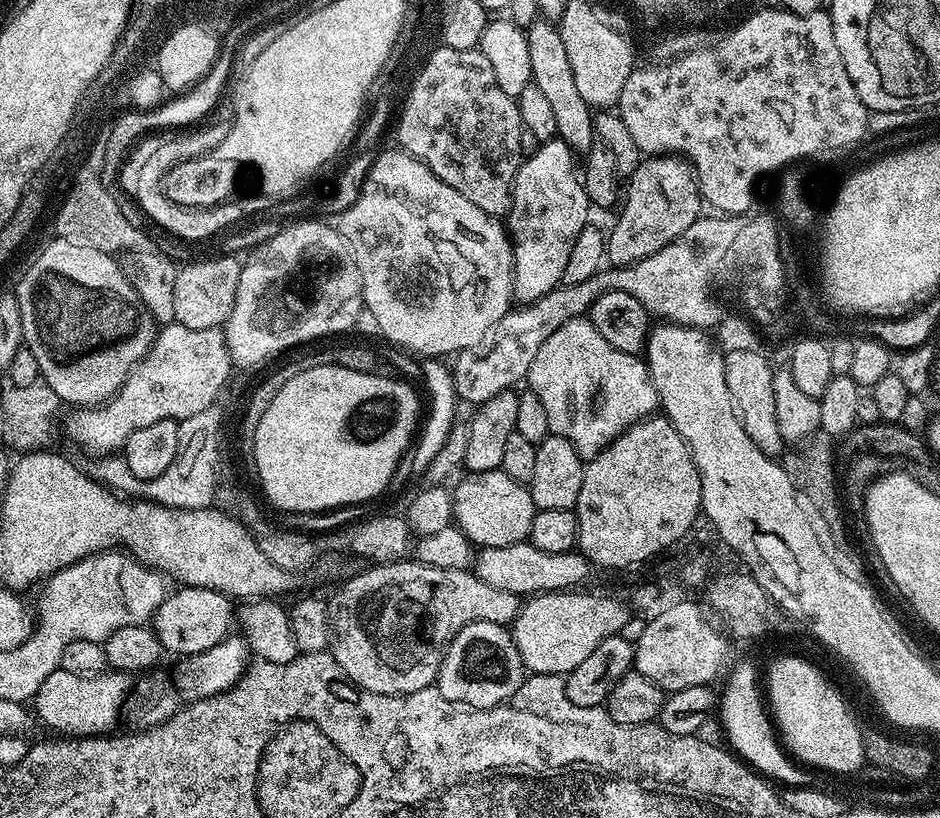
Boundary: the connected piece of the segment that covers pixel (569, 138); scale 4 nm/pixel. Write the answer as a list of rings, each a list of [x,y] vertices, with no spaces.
[[[538,18],[526,29],[526,45],[530,52],[531,83],[546,94],[554,114],[556,134],[565,140],[573,152],[587,154],[594,143],[593,109],[588,107],[586,98],[578,94],[578,86],[574,83],[574,73],[570,71],[570,57],[566,54],[566,45],[562,43],[562,34],[553,21]]]

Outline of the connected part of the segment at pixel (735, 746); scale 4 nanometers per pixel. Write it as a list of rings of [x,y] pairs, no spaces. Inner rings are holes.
[[[742,660],[733,663],[727,676],[728,682],[724,692],[721,691],[720,694],[718,714],[722,716],[722,724],[728,736],[729,747],[745,765],[751,766],[759,775],[771,778],[773,781],[781,780],[784,786],[803,785],[805,783],[803,770],[805,771],[805,769],[797,766],[786,755],[777,733],[774,731],[773,721],[766,711],[766,704],[762,699],[761,673],[760,676],[756,673],[756,668],[750,661]]]

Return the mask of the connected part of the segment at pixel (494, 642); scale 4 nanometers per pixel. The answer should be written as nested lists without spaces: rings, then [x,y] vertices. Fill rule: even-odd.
[[[470,622],[458,630],[458,634],[449,640],[442,658],[438,687],[447,700],[457,706],[470,708],[493,708],[496,704],[503,704],[522,686],[526,679],[526,669],[522,658],[518,654],[516,644],[512,640],[512,633],[505,625],[494,622]]]

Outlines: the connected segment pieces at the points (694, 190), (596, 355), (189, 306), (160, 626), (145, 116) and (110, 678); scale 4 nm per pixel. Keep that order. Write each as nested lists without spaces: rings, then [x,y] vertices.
[[[648,156],[627,177],[628,193],[623,193],[620,217],[607,233],[609,265],[624,268],[650,258],[667,244],[681,239],[685,230],[702,216],[700,189],[691,164],[679,156]]]
[[[581,318],[566,322],[566,326],[558,326],[546,342],[542,342],[542,350],[534,358],[526,377],[527,387],[542,402],[546,410],[546,419],[550,422],[550,433],[570,441],[574,450],[578,450],[580,459],[587,462],[602,451],[611,440],[615,440],[631,426],[637,424],[657,411],[660,399],[652,385],[647,363],[640,356],[622,354],[622,350],[614,350],[598,330],[594,330],[591,319]]]
[[[216,256],[213,260],[196,258],[179,269],[174,282],[174,314],[175,323],[190,326],[190,330],[210,330],[220,328],[228,321],[228,313],[224,309],[234,306],[234,298],[238,294],[238,278],[240,277],[239,259],[232,256]]]
[[[180,586],[169,591],[165,596],[162,606],[158,606],[158,610],[152,615],[150,627],[156,633],[158,642],[162,642],[165,653],[171,654],[173,652],[176,658],[183,658],[185,656],[193,656],[199,652],[210,650],[214,646],[218,646],[229,635],[230,629],[234,624],[234,604],[229,597],[225,596],[223,592],[214,590],[213,588],[189,588],[187,586]]]
[[[234,68],[212,69],[206,73],[191,88],[165,99],[157,108],[145,108],[143,110],[123,111],[115,117],[110,130],[110,136],[106,141],[105,154],[99,161],[100,181],[102,186],[110,193],[117,191],[120,183],[120,172],[124,163],[131,155],[133,148],[140,141],[147,139],[153,134],[159,134],[169,130],[184,130],[187,124],[196,124],[216,103],[220,100],[220,95],[224,92],[224,87],[228,84],[228,79],[233,75]]]
[[[57,668],[37,690],[34,712],[43,727],[45,724],[56,731],[53,733],[63,734],[68,738],[104,734],[118,720],[133,687],[133,677],[127,672],[105,670],[98,676],[79,676]]]

